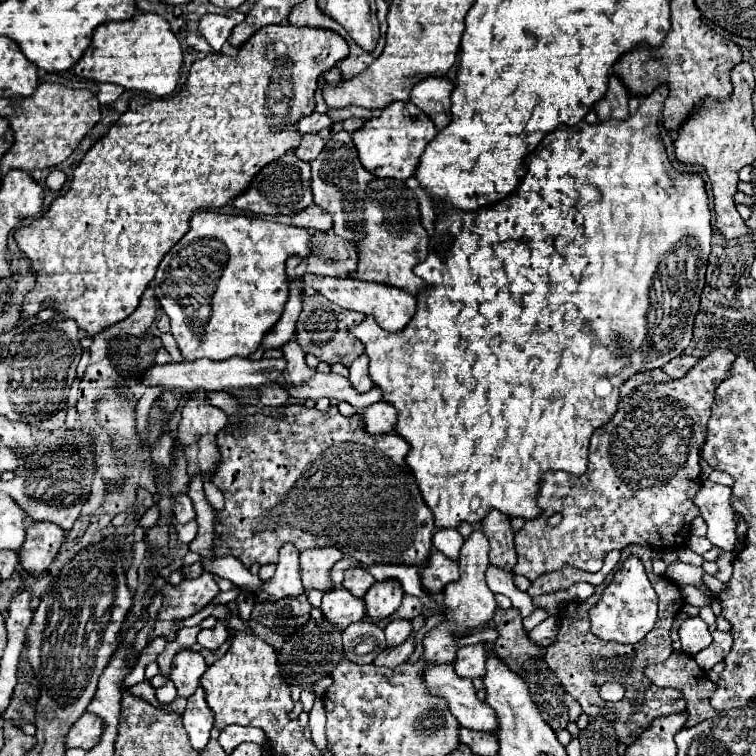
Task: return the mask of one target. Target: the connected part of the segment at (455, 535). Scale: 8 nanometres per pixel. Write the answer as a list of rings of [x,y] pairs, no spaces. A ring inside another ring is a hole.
[[[437,530],[433,536],[433,546],[435,550],[439,550],[441,554],[445,554],[447,558],[459,560],[459,548],[461,548],[461,540],[463,536],[457,530]],[[449,542],[457,542],[457,546],[451,550]]]

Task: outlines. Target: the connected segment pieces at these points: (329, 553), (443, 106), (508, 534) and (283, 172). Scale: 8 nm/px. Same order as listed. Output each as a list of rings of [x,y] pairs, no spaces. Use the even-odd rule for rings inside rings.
[[[315,548],[301,552],[301,580],[305,590],[329,592],[335,590],[331,580],[331,568],[343,554],[337,548]]]
[[[427,78],[413,86],[409,100],[433,120],[437,130],[443,130],[451,122],[451,92],[453,82],[447,78]]]
[[[493,510],[493,514],[489,514],[483,522],[481,522],[481,530],[489,540],[489,562],[497,568],[503,568],[507,572],[511,572],[517,564],[517,556],[515,556],[515,544],[513,544],[513,530],[509,524],[509,518],[505,518],[505,514]]]
[[[293,152],[285,154],[277,162],[271,162],[269,166],[265,166],[255,176],[249,190],[233,200],[235,208],[239,208],[243,212],[251,212],[251,214],[263,214],[263,216],[279,216],[279,214],[293,216],[311,204],[313,204],[311,166],[303,160],[299,160]]]

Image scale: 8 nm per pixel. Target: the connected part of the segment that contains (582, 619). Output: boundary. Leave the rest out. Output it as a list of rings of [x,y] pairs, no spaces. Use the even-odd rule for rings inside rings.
[[[627,546],[627,548],[625,548],[625,550],[623,550],[623,552],[621,552],[621,558],[620,558],[620,560],[619,560],[619,562],[618,562],[618,564],[617,564],[617,566],[616,566],[616,567],[615,567],[615,570],[614,570],[614,571],[615,571],[615,572],[611,572],[611,573],[610,573],[610,574],[608,574],[608,575],[607,575],[607,577],[606,577],[606,578],[605,578],[605,580],[604,580],[604,582],[603,582],[603,583],[602,583],[602,584],[600,584],[600,585],[599,585],[599,586],[596,586],[596,587],[595,587],[595,592],[594,592],[594,595],[593,595],[593,596],[591,596],[591,598],[589,598],[589,600],[587,600],[587,602],[581,602],[581,604],[577,604],[577,602],[573,602],[573,604],[567,604],[567,606],[563,606],[563,610],[561,610],[561,612],[559,612],[559,620],[561,620],[561,628],[559,628],[559,638],[557,638],[557,642],[555,642],[555,644],[553,644],[553,646],[549,646],[549,648],[545,648],[545,662],[547,662],[547,666],[549,666],[549,670],[553,670],[553,674],[555,674],[555,676],[557,676],[557,678],[559,678],[559,682],[561,682],[561,686],[563,686],[563,690],[565,690],[565,692],[567,692],[567,694],[571,694],[571,696],[573,696],[573,698],[575,698],[575,700],[577,700],[577,702],[579,702],[579,704],[581,704],[581,708],[583,708],[583,712],[585,712],[585,714],[587,714],[587,716],[589,716],[589,720],[593,720],[593,718],[595,718],[595,716],[601,716],[601,714],[603,714],[603,716],[607,716],[607,720],[611,720],[611,722],[613,722],[613,724],[615,724],[615,722],[621,722],[621,732],[617,732],[617,738],[619,738],[619,742],[621,742],[621,744],[625,744],[625,746],[631,746],[631,744],[633,744],[633,742],[635,742],[635,738],[639,738],[639,736],[641,736],[641,734],[643,734],[643,730],[647,730],[647,728],[649,728],[649,724],[651,724],[651,722],[653,722],[653,720],[655,720],[655,718],[661,718],[661,716],[669,716],[669,714],[681,714],[681,712],[683,712],[683,710],[685,710],[685,700],[683,700],[683,694],[681,694],[681,692],[679,692],[679,690],[667,690],[667,688],[659,688],[659,686],[653,686],[653,684],[651,684],[651,682],[649,682],[649,680],[647,680],[647,678],[645,678],[645,674],[643,674],[643,668],[645,668],[645,666],[649,666],[649,664],[655,664],[655,662],[665,662],[665,660],[667,660],[667,658],[669,658],[669,654],[671,654],[671,652],[673,652],[673,648],[671,648],[671,638],[669,638],[669,628],[671,628],[671,622],[673,622],[673,618],[675,618],[675,614],[677,614],[677,612],[679,612],[679,610],[681,610],[681,606],[683,606],[683,596],[681,596],[681,592],[679,592],[679,588],[677,588],[677,586],[675,586],[675,584],[673,584],[673,582],[669,582],[669,580],[665,580],[665,576],[655,576],[655,574],[653,574],[653,572],[651,572],[651,550],[645,550],[645,548],[643,548],[643,546]],[[629,556],[639,556],[639,558],[641,558],[641,562],[643,562],[643,566],[645,566],[645,572],[647,572],[647,576],[649,576],[649,580],[651,580],[651,584],[653,584],[653,588],[655,588],[655,592],[657,592],[657,596],[659,596],[659,618],[657,618],[657,622],[655,622],[655,628],[653,628],[653,630],[651,630],[651,632],[649,632],[649,634],[647,634],[647,636],[645,636],[645,638],[643,638],[643,640],[639,640],[639,642],[637,642],[637,644],[617,644],[617,642],[605,642],[605,640],[601,640],[601,638],[597,638],[597,636],[595,636],[595,634],[593,634],[593,632],[591,632],[591,628],[589,628],[589,620],[587,620],[587,618],[589,618],[589,610],[591,610],[591,608],[593,608],[593,605],[594,605],[594,604],[596,604],[596,603],[597,603],[597,602],[598,602],[598,601],[599,601],[599,600],[600,600],[600,598],[601,598],[601,596],[602,596],[602,593],[603,593],[603,591],[604,591],[604,590],[605,590],[605,589],[606,589],[606,587],[607,587],[607,586],[608,586],[608,585],[609,585],[609,584],[610,584],[610,582],[611,582],[611,581],[612,581],[612,579],[613,579],[613,576],[614,576],[614,573],[615,573],[615,572],[616,572],[616,571],[617,571],[617,570],[619,570],[619,569],[620,569],[620,568],[621,568],[621,567],[622,567],[622,565],[623,565],[623,562],[625,562],[625,560],[627,560],[627,558],[629,558]],[[605,682],[619,682],[619,684],[623,684],[623,686],[625,686],[625,690],[627,690],[627,692],[625,692],[625,698],[623,698],[623,700],[621,700],[621,702],[619,702],[619,704],[611,704],[611,702],[605,702],[605,700],[601,700],[601,696],[599,696],[599,694],[597,694],[597,692],[599,692],[599,686],[601,686],[601,684],[605,684]]]

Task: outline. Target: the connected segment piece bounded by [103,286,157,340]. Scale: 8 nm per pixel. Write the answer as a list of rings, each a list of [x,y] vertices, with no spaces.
[[[149,286],[145,290],[145,294],[141,296],[141,302],[139,302],[139,308],[125,320],[121,320],[119,324],[103,330],[103,338],[111,340],[115,336],[121,336],[121,334],[131,334],[131,336],[145,336],[149,326],[155,322],[157,318],[157,298],[153,294],[153,288]]]

